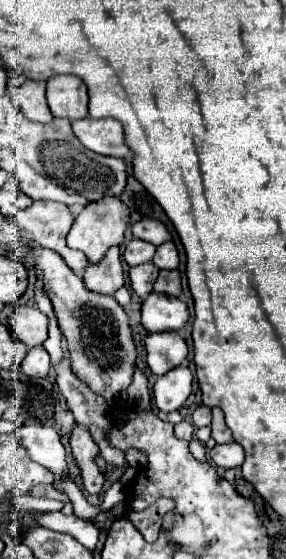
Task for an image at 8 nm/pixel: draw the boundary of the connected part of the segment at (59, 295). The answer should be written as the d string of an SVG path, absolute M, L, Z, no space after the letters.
M35 250L37 268L43 272L43 288L53 302L59 328L67 338L67 352L71 356L73 372L89 384L91 390L105 396L109 404L125 402L127 386L131 384L137 348L125 310L111 296L101 296L85 288L83 280L73 274L65 260L53 250Z

